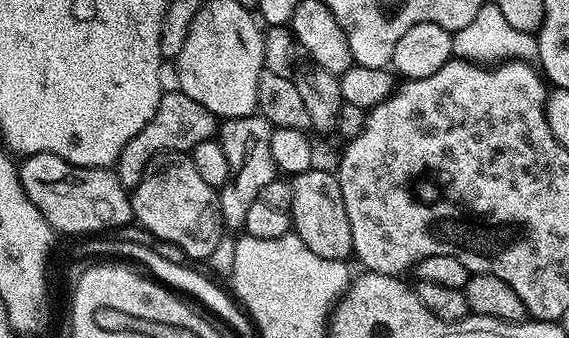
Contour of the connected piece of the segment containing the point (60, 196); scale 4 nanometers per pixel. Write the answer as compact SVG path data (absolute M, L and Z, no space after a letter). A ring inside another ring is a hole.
M31 154L20 163L23 192L58 235L93 236L134 221L130 191L104 166L76 166L58 154Z

